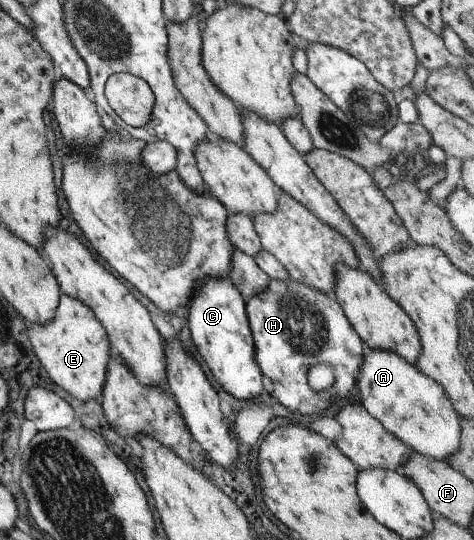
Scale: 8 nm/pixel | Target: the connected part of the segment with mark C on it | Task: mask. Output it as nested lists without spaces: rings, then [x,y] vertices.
[[[203,278],[192,289],[185,305],[188,329],[193,344],[207,364],[211,375],[221,389],[235,399],[247,401],[260,395],[261,375],[255,361],[252,335],[245,313],[244,299],[231,280],[224,278]]]

